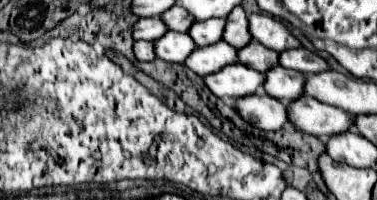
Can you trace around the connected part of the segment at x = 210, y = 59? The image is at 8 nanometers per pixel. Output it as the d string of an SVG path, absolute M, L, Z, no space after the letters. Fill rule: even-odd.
M225 41L213 43L211 47L197 47L185 61L183 65L189 67L191 71L195 71L197 75L209 75L215 73L219 69L223 69L225 65L237 63L237 49L231 47Z

